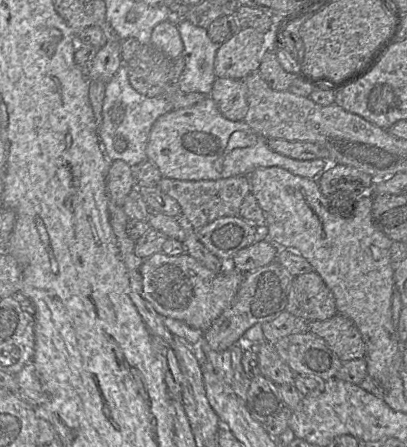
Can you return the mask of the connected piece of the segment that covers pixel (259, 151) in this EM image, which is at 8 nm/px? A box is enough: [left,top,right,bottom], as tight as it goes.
[146,96,329,181]

